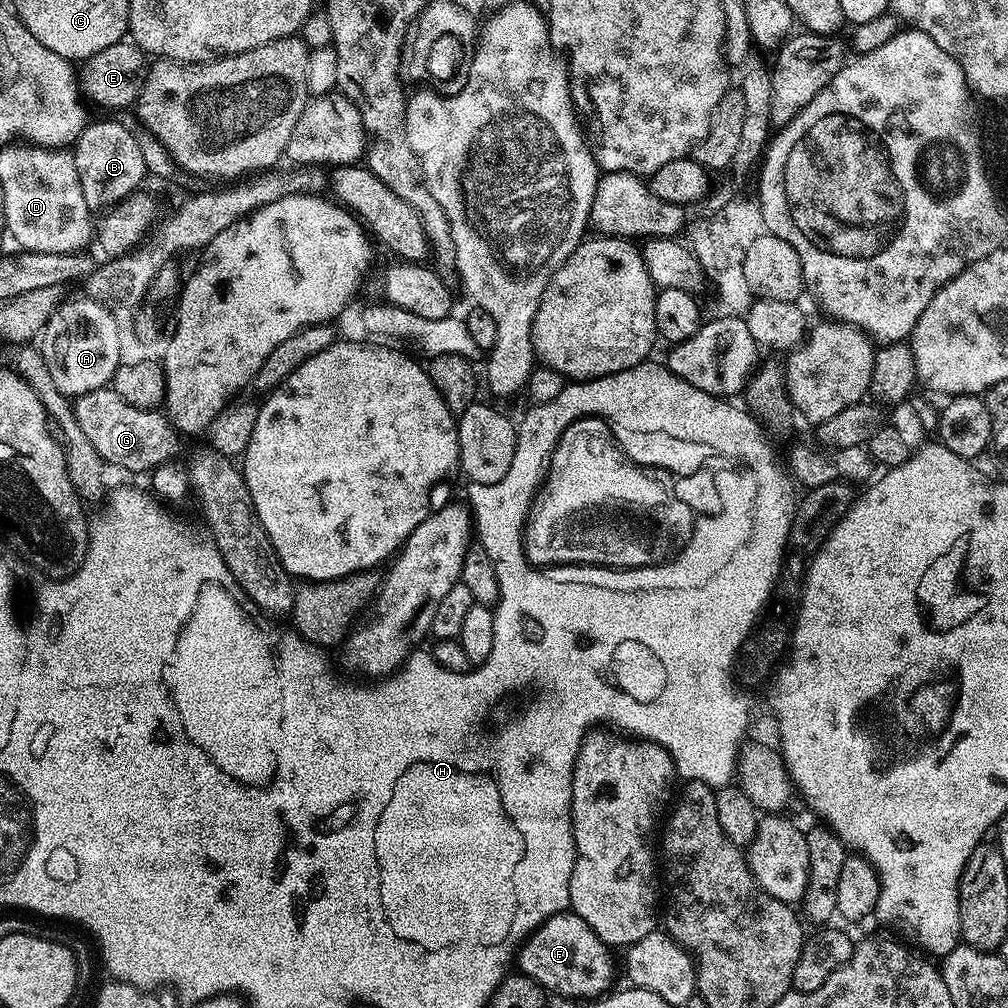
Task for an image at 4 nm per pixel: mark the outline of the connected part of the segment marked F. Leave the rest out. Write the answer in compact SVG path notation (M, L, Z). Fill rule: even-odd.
M571 910L554 914L541 924L523 944L519 945L520 968L523 975L534 978L549 993L577 996L581 1002L599 998L613 987L612 979L618 964L612 961L613 949L586 926L582 917ZM612 984L612 985L611 985Z

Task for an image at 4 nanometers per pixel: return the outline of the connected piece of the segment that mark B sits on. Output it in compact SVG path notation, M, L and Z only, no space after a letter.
M116 118L93 119L82 130L74 145L74 155L78 166L78 182L82 182L82 198L86 198L89 210L107 210L143 185L140 183L146 179L146 169L137 137L135 131L120 125Z

